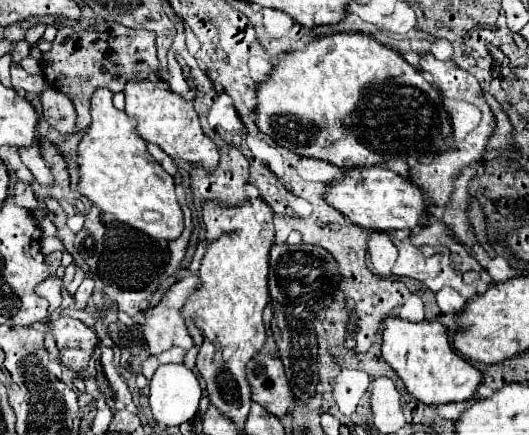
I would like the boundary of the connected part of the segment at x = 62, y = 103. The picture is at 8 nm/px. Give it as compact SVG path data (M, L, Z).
M48 87L46 91L42 91L40 99L42 99L42 107L44 107L42 115L50 123L50 127L54 127L62 135L72 135L78 131L74 105L62 91Z

